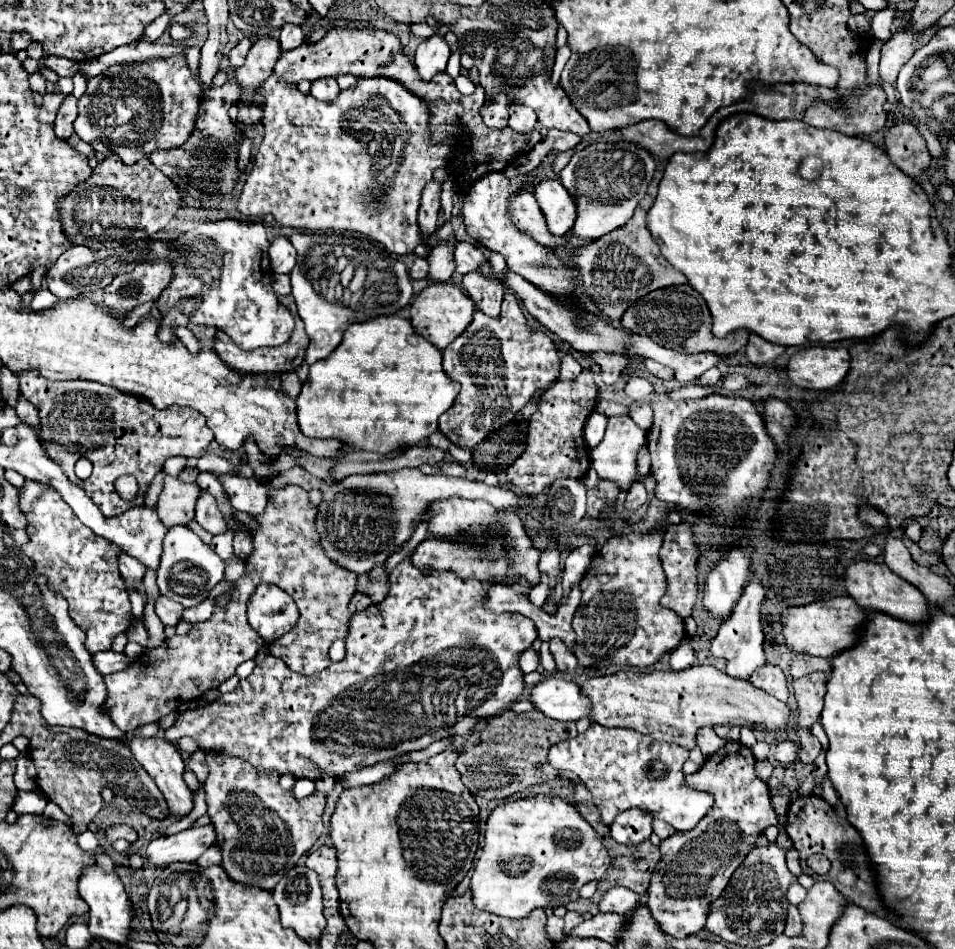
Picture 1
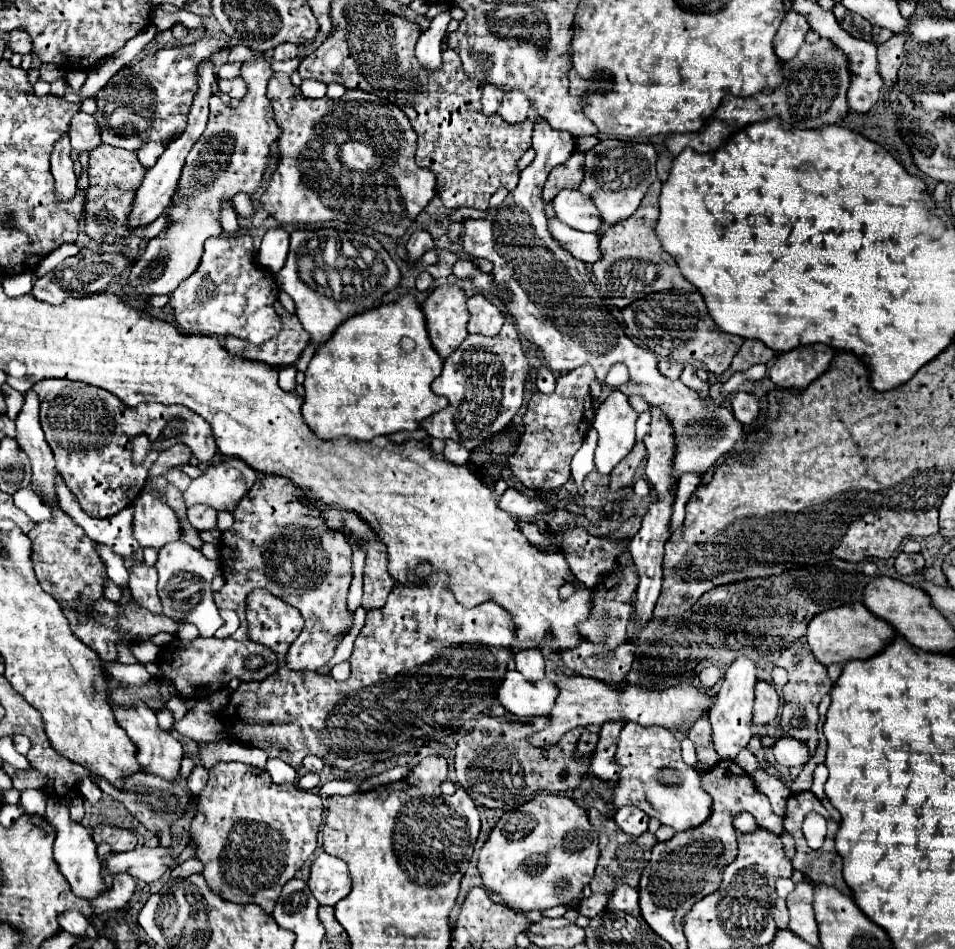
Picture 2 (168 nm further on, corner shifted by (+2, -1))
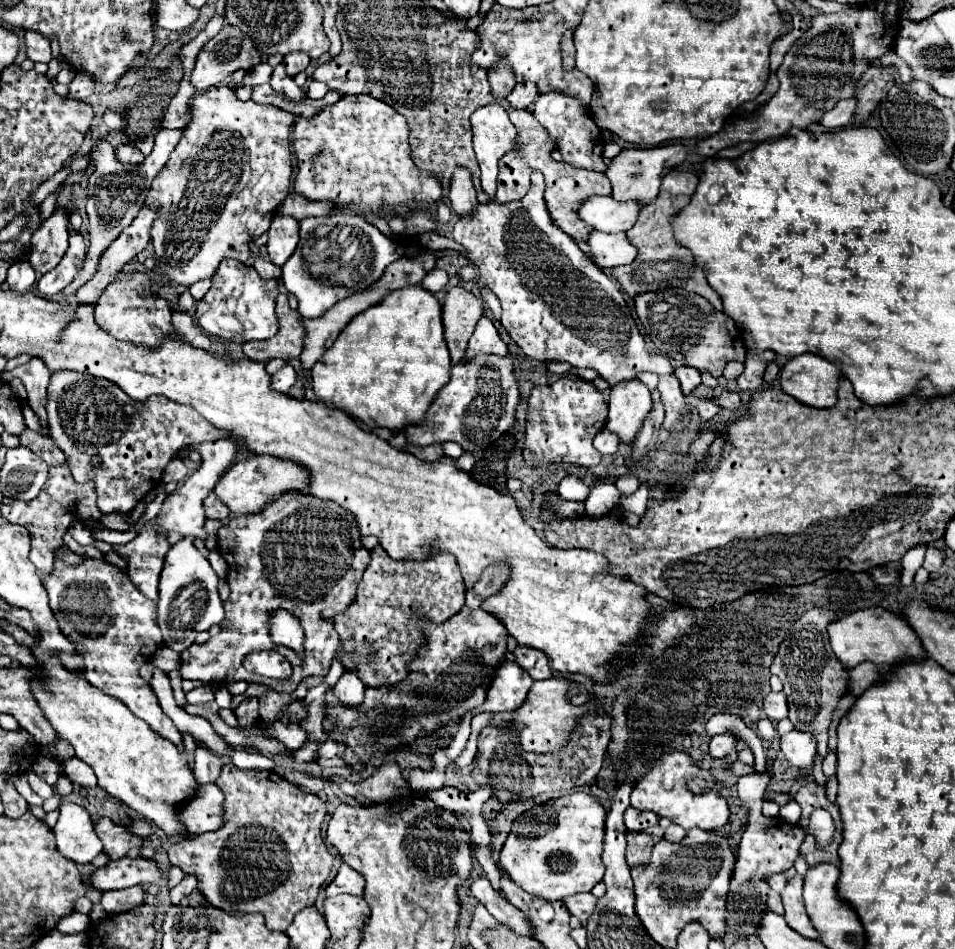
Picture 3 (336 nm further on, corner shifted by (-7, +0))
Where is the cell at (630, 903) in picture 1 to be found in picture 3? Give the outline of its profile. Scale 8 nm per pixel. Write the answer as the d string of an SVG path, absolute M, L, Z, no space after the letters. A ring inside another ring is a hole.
M576 893L576 895L570 895L570 897L562 899L568 913L578 917L582 923L586 923L586 919L592 915L592 911L596 907L596 901L598 899L592 893Z

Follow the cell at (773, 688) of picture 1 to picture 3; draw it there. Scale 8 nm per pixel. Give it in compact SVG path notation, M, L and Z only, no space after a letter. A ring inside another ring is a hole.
M768 693L762 699L762 709L770 721L780 721L788 715L788 703L784 693Z

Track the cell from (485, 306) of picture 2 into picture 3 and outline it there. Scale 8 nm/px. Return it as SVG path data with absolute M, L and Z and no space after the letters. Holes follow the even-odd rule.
M482 317L476 325L476 331L474 335L470 337L470 345L468 345L468 351L466 351L466 357L468 361L472 361L476 355L480 353L488 353L488 355L498 355L498 357L504 357L508 355L508 347L506 343L502 341L500 333L496 331L494 323L488 319L488 317Z

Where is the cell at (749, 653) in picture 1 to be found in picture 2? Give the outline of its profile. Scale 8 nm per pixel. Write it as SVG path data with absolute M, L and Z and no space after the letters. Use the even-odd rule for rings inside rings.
M739 654L737 660L727 668L725 678L721 680L721 688L717 694L717 704L711 708L709 720L713 724L713 738L715 750L721 758L735 758L739 750L743 750L751 738L751 712L753 712L753 688L757 682L757 664Z

